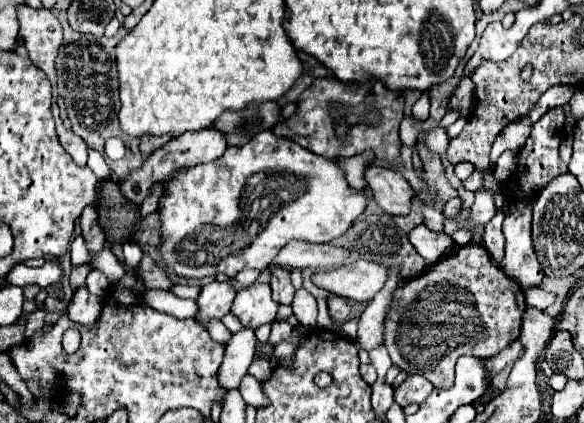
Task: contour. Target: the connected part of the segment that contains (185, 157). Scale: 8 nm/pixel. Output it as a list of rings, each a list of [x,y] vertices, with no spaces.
[[[211,128],[211,130],[195,130],[195,132],[187,132],[187,134],[181,134],[179,138],[171,138],[165,146],[157,148],[145,162],[139,170],[133,170],[127,178],[119,180],[119,188],[123,192],[123,196],[135,204],[135,206],[141,206],[143,200],[151,194],[151,188],[159,182],[161,184],[161,190],[167,188],[167,182],[171,180],[171,174],[175,174],[175,170],[183,170],[187,166],[195,166],[195,164],[203,164],[203,162],[211,162],[211,160],[217,160],[223,152],[227,150],[227,142],[225,142],[225,136]]]

